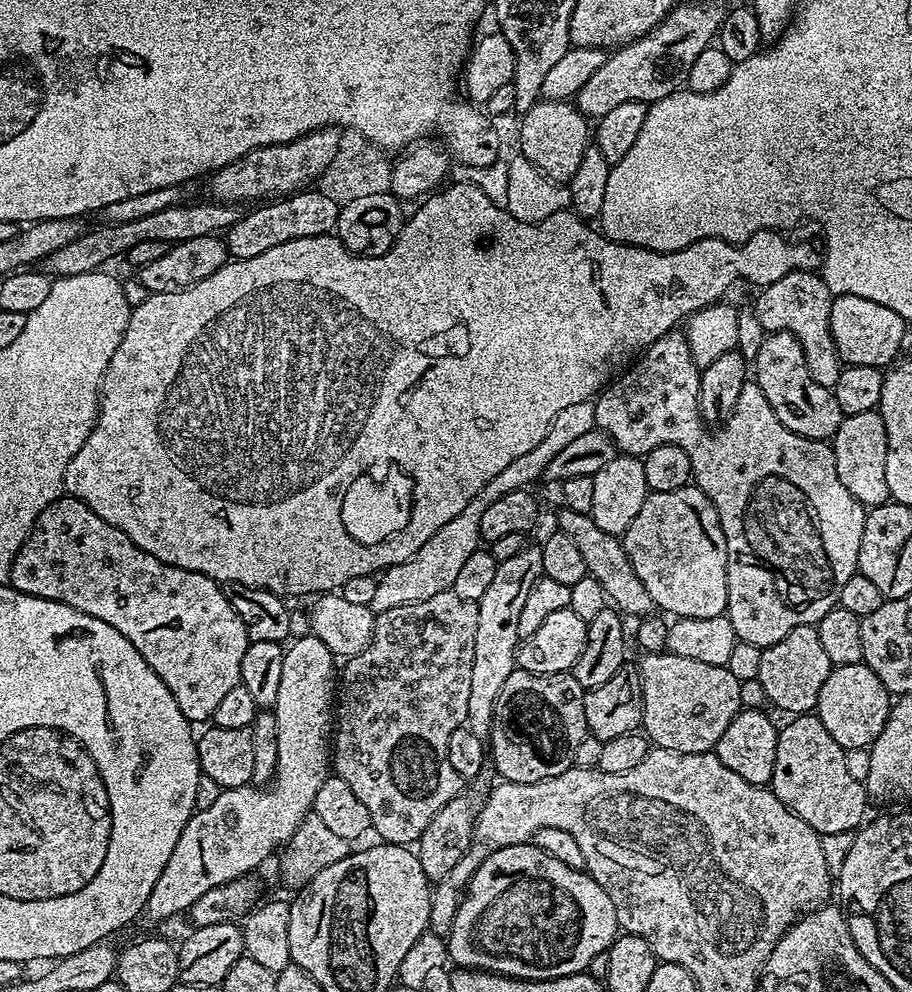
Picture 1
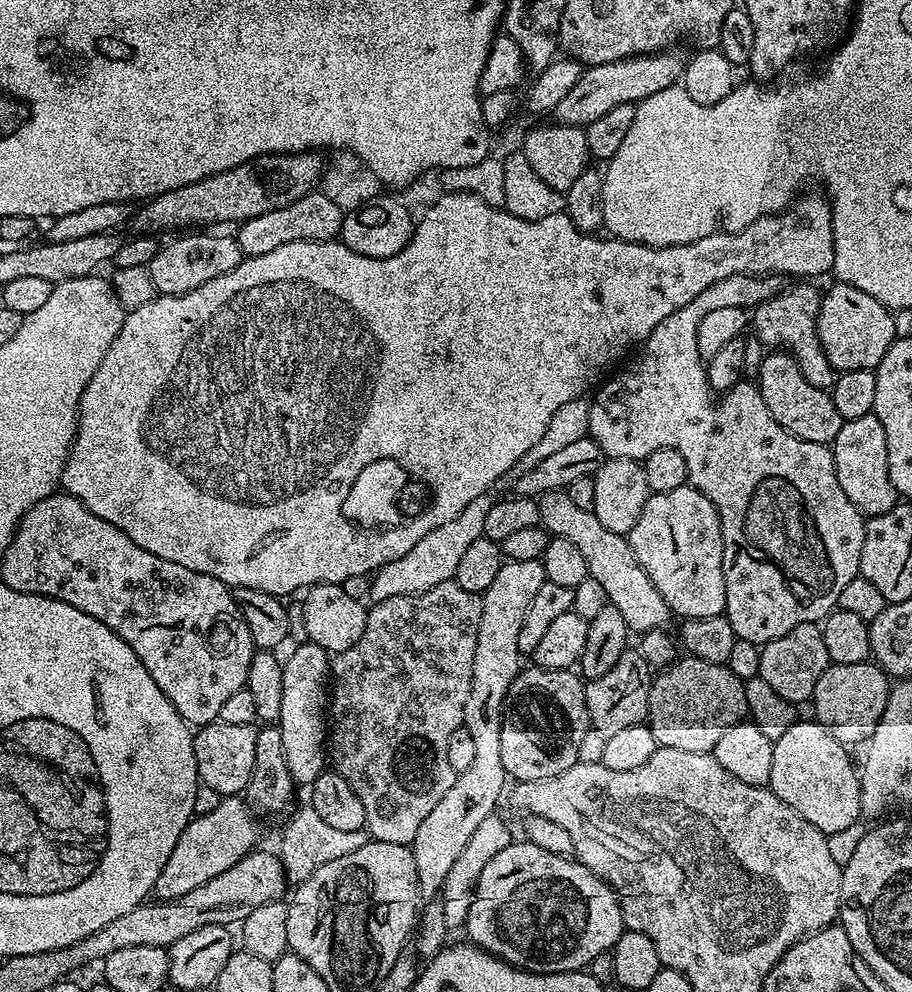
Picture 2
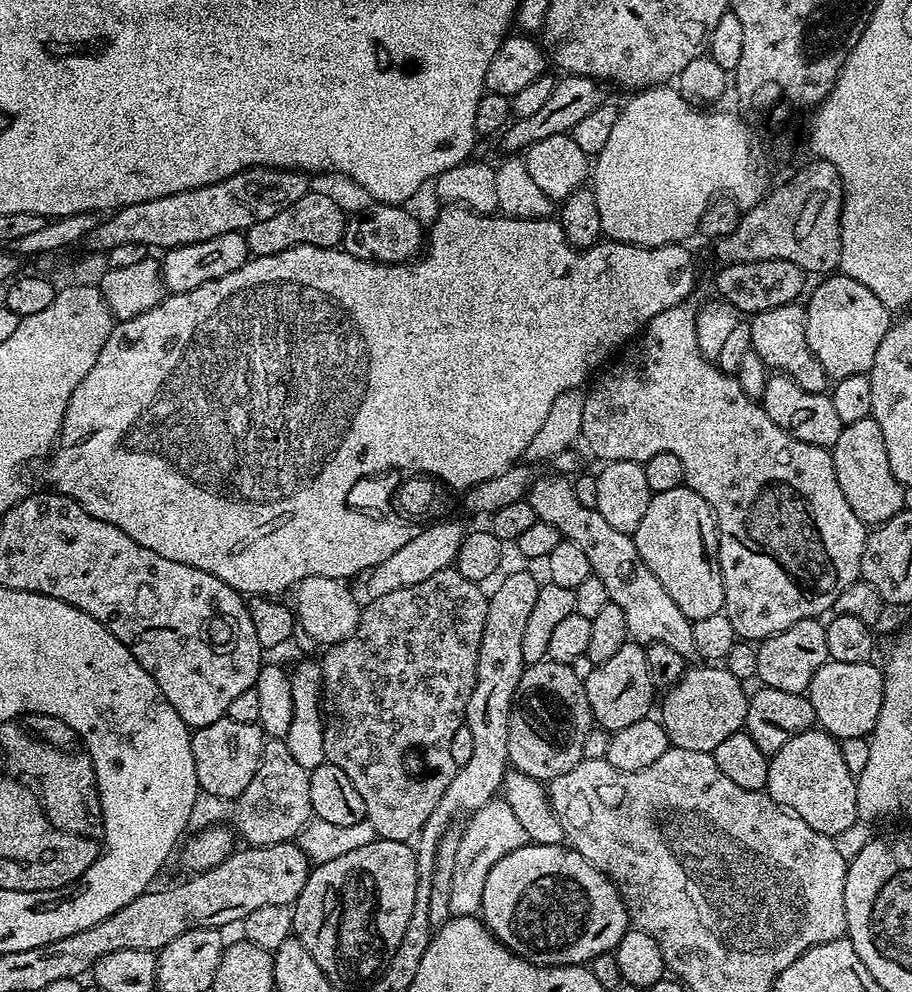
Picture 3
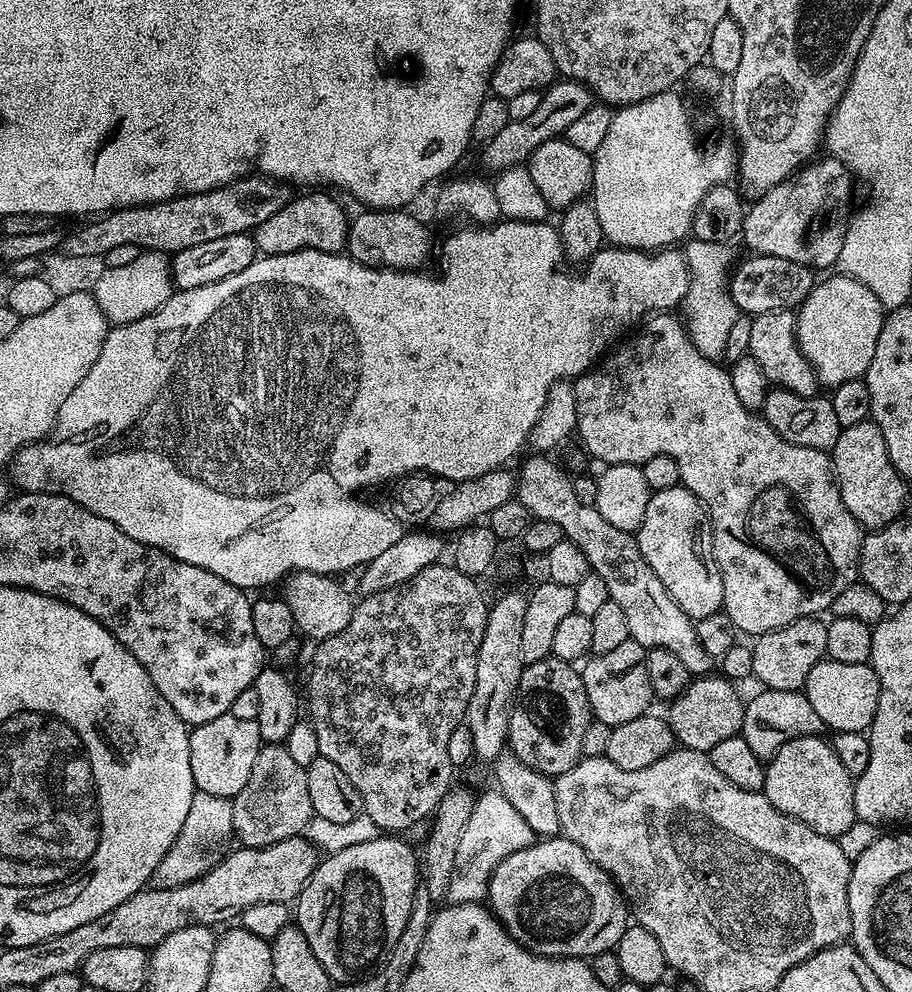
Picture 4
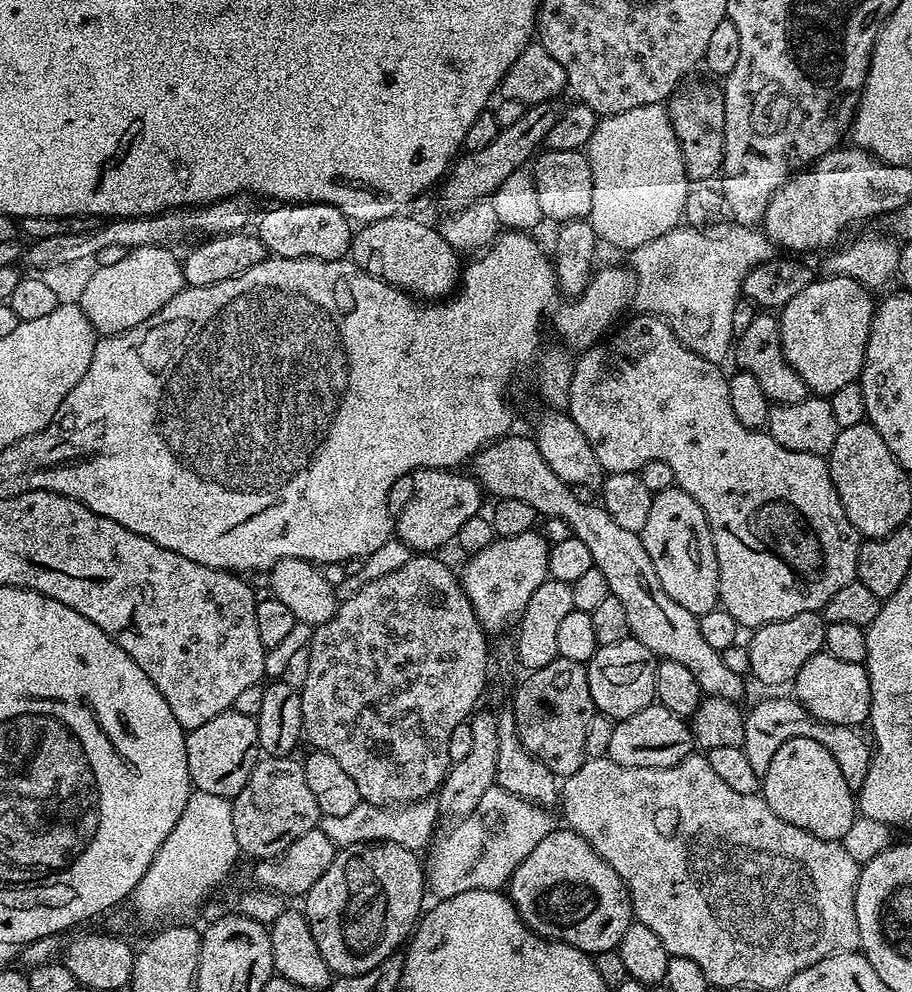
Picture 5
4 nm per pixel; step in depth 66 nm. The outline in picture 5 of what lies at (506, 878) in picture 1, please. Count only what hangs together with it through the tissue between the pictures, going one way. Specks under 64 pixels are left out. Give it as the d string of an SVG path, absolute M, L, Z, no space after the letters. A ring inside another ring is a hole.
M567 826L548 832L526 854L526 862L514 870L506 892L531 932L545 940L561 940L589 954L619 949L622 934L634 923L628 888L614 874L614 866L603 860L586 838Z

